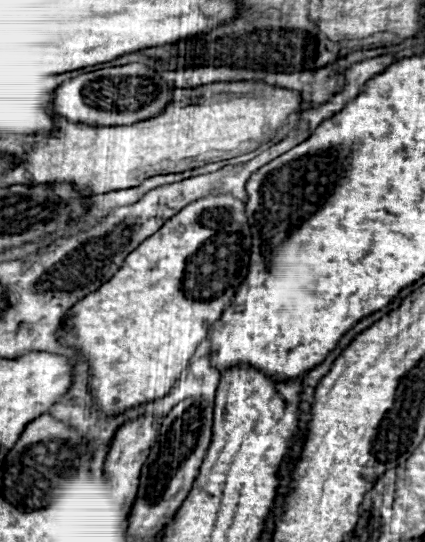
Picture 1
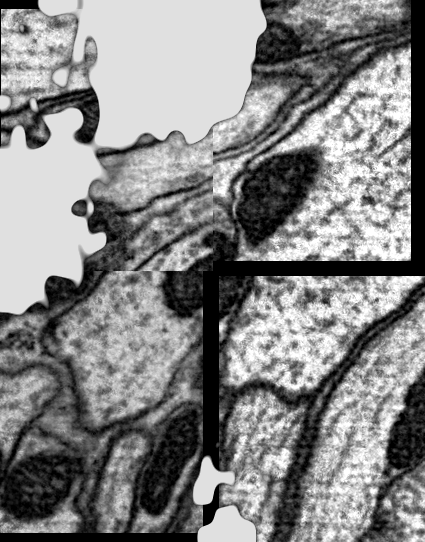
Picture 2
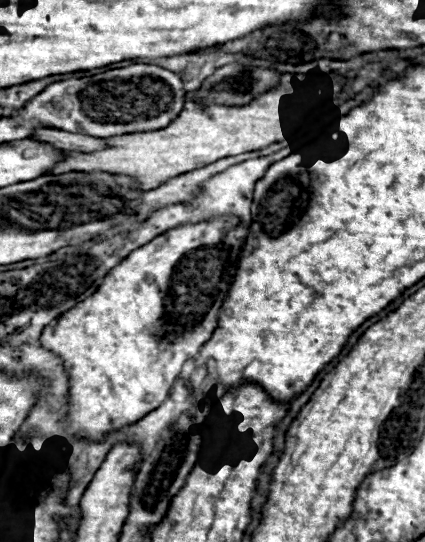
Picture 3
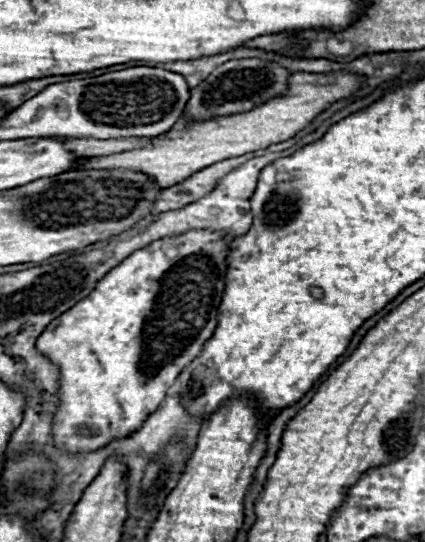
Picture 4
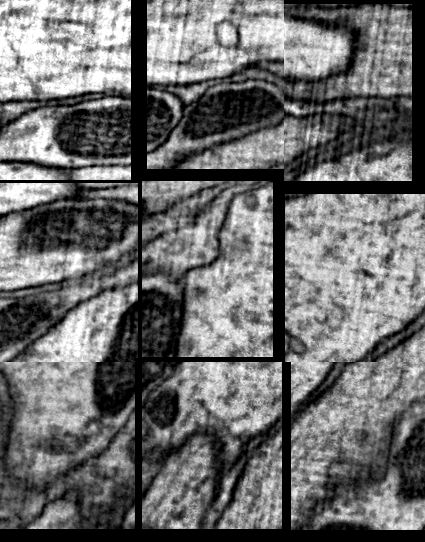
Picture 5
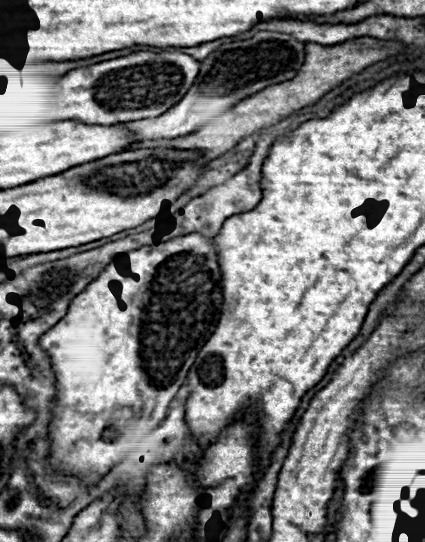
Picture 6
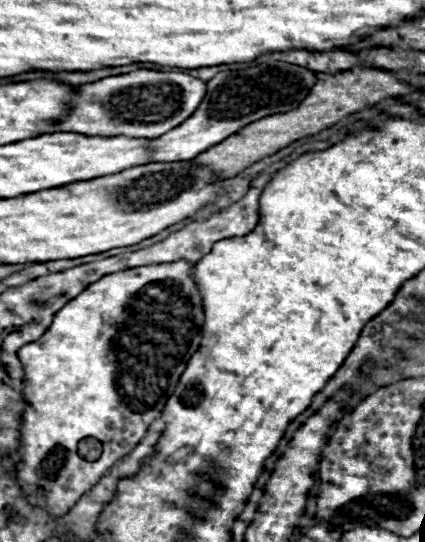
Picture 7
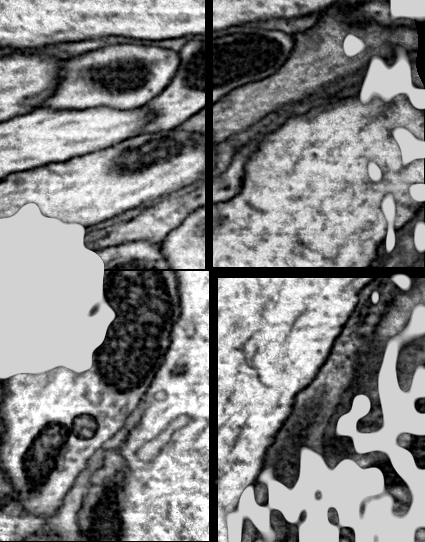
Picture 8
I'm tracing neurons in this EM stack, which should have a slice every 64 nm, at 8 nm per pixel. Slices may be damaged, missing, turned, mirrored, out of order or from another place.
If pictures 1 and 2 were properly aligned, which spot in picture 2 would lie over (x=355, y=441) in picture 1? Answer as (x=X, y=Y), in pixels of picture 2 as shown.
(x=371, y=447)

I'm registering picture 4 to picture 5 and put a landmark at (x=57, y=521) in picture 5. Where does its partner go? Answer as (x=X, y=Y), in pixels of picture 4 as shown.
(x=97, y=506)

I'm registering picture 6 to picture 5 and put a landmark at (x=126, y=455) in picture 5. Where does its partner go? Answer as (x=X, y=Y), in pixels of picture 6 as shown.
(x=184, y=417)

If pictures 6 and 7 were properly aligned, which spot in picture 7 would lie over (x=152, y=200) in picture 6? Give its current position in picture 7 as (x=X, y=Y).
(x=145, y=218)

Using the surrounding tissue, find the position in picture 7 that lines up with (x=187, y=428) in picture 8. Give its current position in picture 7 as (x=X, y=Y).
(x=195, y=457)

